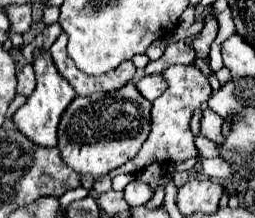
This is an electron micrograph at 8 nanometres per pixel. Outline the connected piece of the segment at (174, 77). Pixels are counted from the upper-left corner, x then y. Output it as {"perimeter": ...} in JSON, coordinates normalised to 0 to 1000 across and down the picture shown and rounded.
{"perimeter":[[[675,298],[643,326],[643,362],[659,372],[659,408],[596,472],[596,610],[565,647],[557,683],[525,729],[439,784],[431,803],[463,794],[533,794],[580,766],[596,739],[627,748],[667,748],[667,739],[722,739],[745,720],[769,720],[769,674],[761,674],[761,619],[745,601],[745,546],[769,491],[816,463],[816,436],[831,427],[831,399],[816,362],[792,344],[792,326],[769,298]]]}

